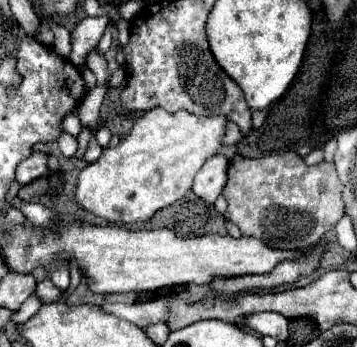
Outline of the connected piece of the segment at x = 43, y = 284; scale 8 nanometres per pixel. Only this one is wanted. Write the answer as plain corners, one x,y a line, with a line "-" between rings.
50,278
40,280
40,282
36,284
36,290
34,290
34,296
40,300
40,304
48,304
48,302
52,304
52,302
58,302
58,300
60,300
60,294
62,294
62,290
56,288
56,286
52,284

